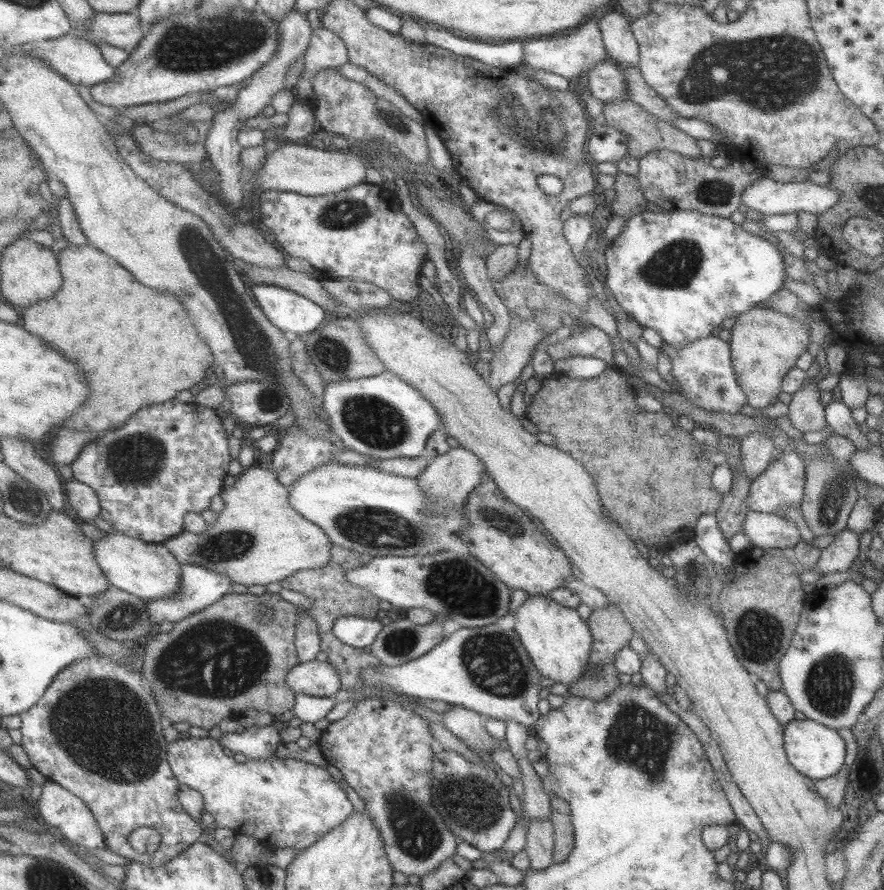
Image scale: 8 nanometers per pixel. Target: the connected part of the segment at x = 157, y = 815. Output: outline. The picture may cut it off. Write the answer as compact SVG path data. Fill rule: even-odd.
M95 649L89 656L67 666L67 670L55 678L41 701L20 715L23 724L19 729L23 735L22 746L34 768L87 803L105 833L108 848L134 864L151 868L167 864L197 841L203 840L205 834L205 828L180 801L180 781L170 765L169 743L166 730L161 726L164 716L157 706L158 702L139 670L133 670L131 665L117 662ZM139 827L153 827L160 831L162 841L157 851L141 854L131 846L129 834Z

